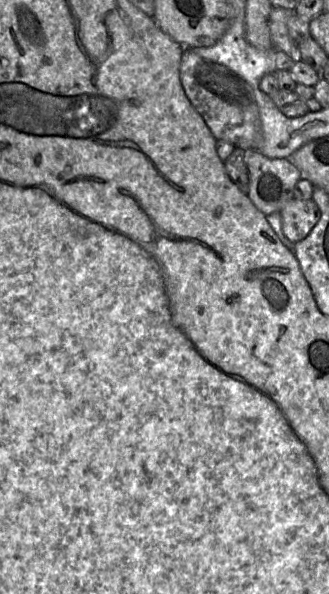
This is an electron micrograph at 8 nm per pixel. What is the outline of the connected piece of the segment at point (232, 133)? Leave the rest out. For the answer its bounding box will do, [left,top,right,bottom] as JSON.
[180,48,261,150]

